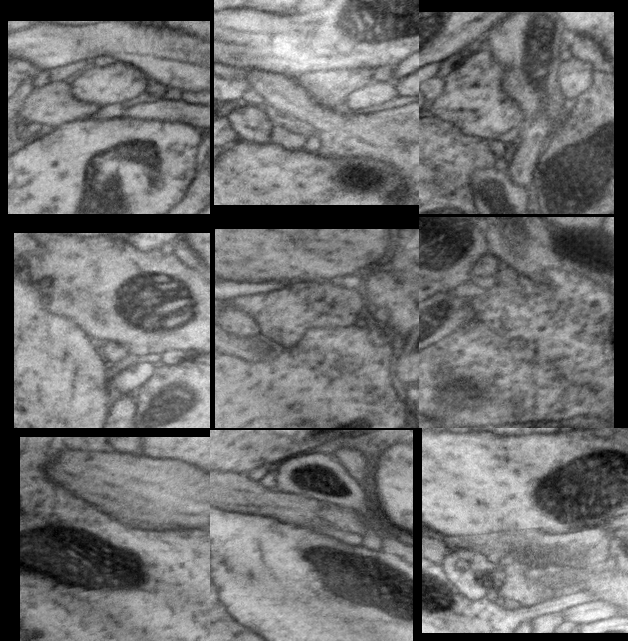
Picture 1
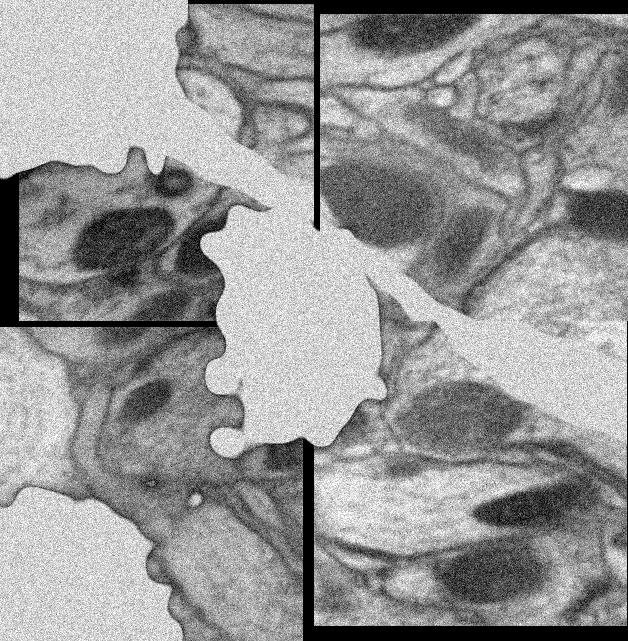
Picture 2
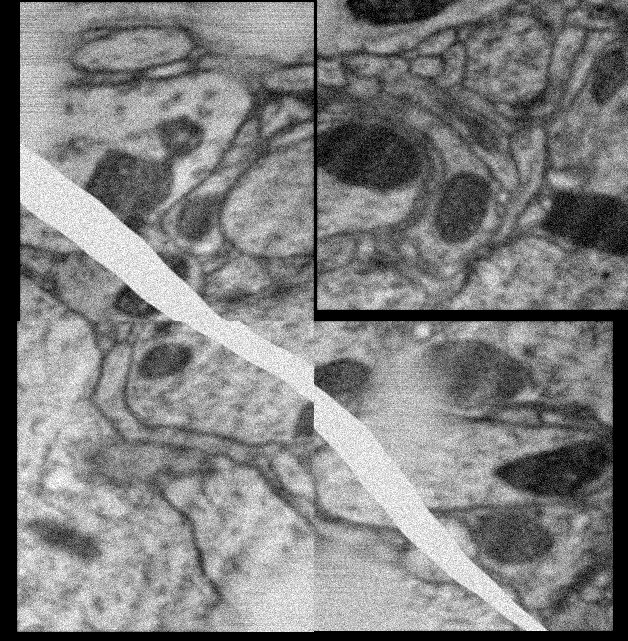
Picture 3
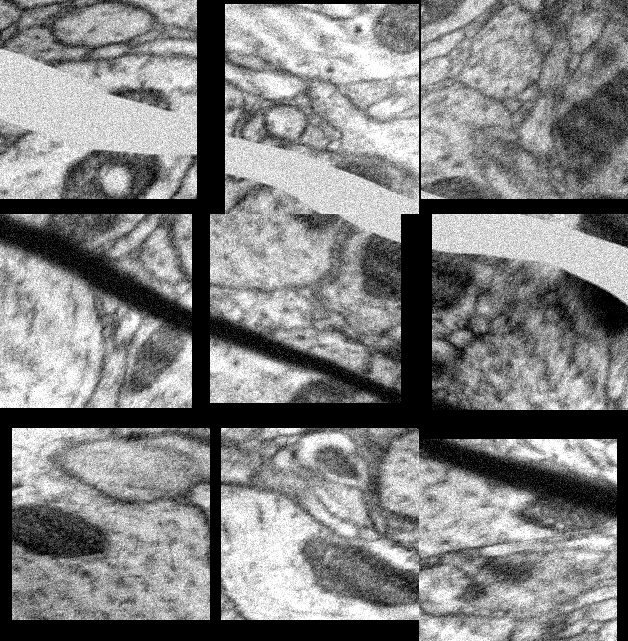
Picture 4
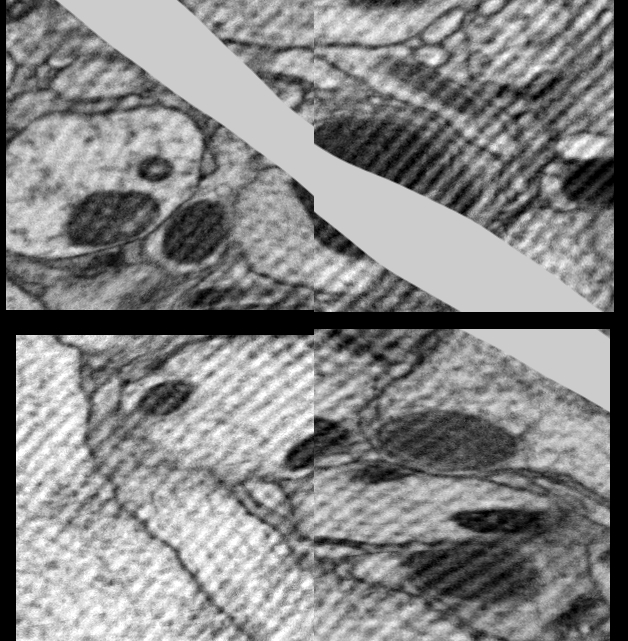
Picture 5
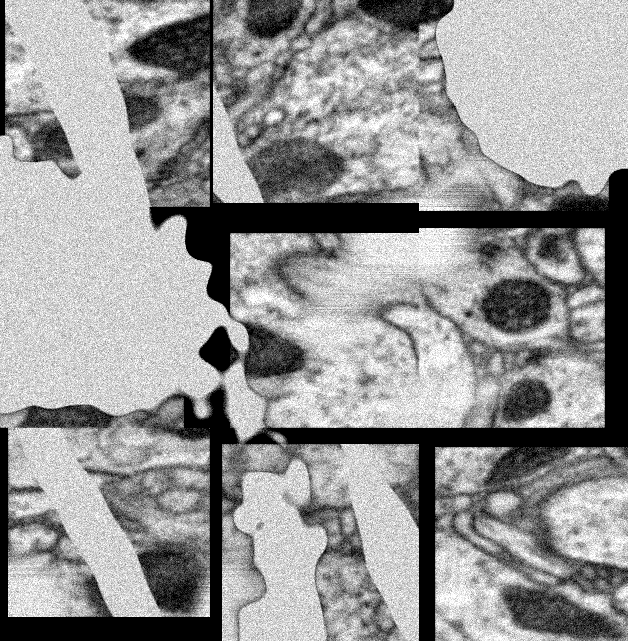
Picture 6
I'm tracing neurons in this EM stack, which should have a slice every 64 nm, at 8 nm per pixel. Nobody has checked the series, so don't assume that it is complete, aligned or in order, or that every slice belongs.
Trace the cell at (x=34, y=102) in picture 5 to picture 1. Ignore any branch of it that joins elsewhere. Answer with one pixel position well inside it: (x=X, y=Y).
(x=55, y=103)

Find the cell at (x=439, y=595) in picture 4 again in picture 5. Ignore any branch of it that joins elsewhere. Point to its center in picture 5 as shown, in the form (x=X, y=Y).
(x=381, y=568)

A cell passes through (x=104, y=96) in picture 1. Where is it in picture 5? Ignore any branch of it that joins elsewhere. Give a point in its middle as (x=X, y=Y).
(x=96, y=76)

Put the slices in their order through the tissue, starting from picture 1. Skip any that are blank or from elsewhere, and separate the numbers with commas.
1, 4, 6, 3, 2, 5

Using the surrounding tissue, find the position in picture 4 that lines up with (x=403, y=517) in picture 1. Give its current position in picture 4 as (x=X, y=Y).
(x=408, y=502)

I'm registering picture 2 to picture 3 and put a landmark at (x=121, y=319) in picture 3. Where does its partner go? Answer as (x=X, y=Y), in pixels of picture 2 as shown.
(x=99, y=354)

